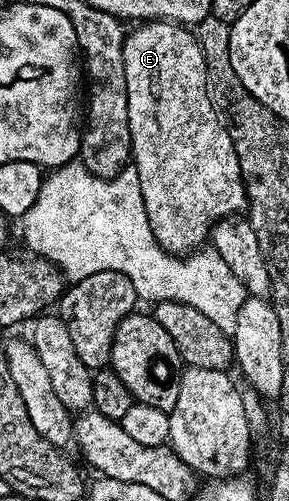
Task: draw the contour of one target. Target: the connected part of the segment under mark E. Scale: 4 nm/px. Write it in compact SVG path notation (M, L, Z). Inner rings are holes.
M143 21L136 27L139 28L132 35L130 32L123 40L123 64L125 65L125 89L127 90L127 104L129 105L129 133L131 134L133 166L141 185L141 197L145 197L145 213L149 217L149 225L153 229L153 237L166 251L187 253L192 249L198 248L208 238L211 228L220 219L234 216L246 208L247 190L243 184L241 165L237 161L237 153L233 149L233 141L229 137L227 128L207 92L205 57L203 56L203 50L199 44L196 32L188 29L186 26L166 21Z

